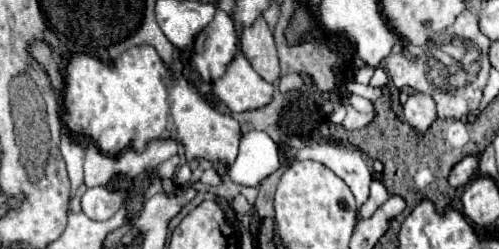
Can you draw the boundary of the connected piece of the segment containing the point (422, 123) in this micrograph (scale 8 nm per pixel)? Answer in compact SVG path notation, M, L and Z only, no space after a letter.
M415 92L403 104L403 116L405 116L405 122L409 122L415 130L425 134L429 130L431 122L437 118L437 112L435 112L433 100L427 94Z

